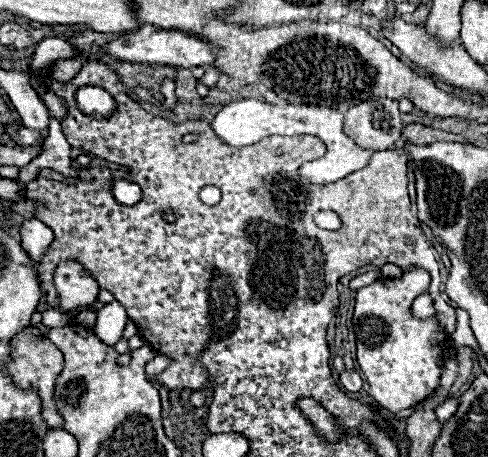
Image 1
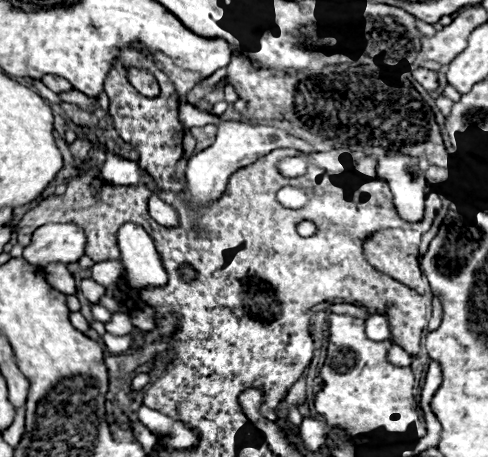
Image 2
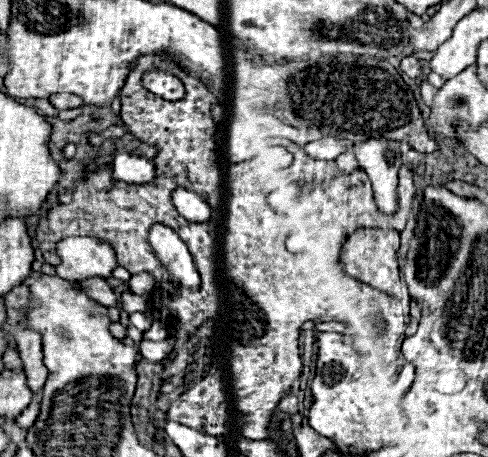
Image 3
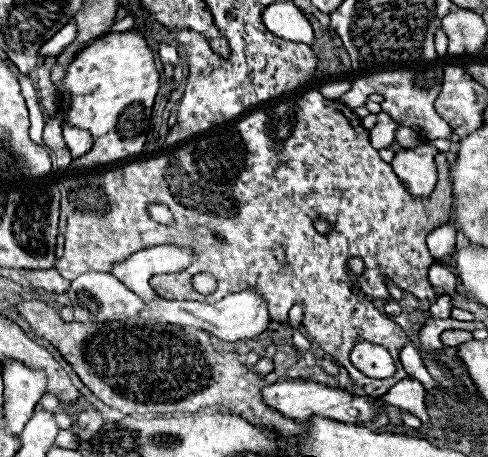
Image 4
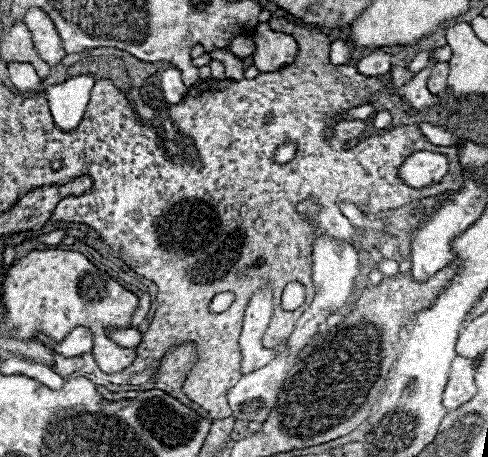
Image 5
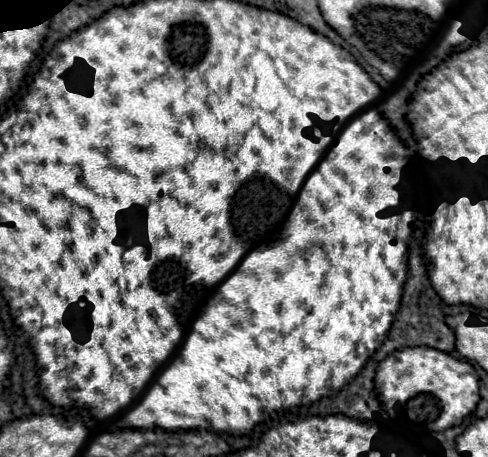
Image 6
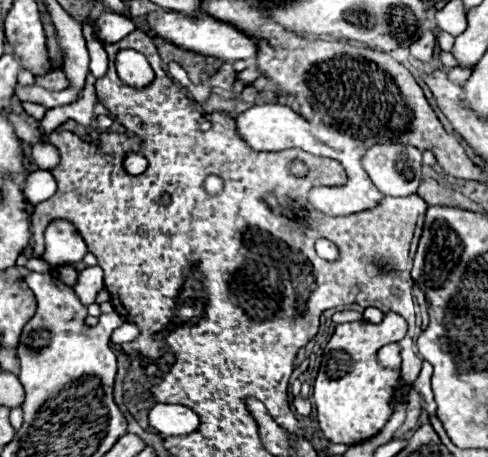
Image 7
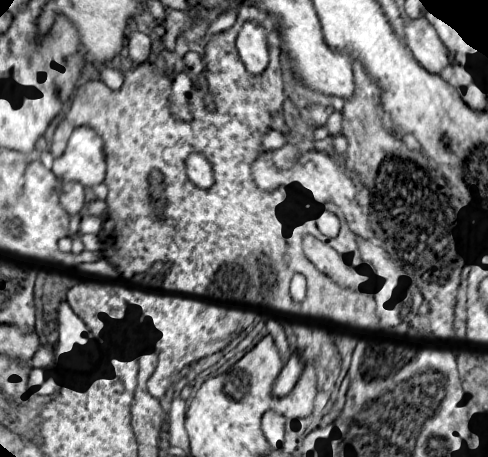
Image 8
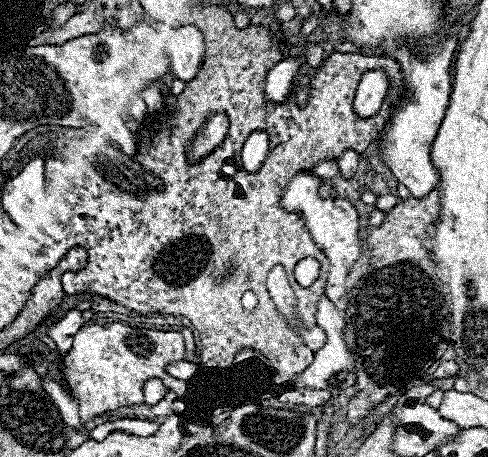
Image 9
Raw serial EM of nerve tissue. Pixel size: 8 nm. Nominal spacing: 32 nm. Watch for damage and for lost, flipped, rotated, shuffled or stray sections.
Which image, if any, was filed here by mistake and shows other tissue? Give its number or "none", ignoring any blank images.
6

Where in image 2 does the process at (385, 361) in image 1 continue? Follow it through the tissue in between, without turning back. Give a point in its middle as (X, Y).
(372, 400)

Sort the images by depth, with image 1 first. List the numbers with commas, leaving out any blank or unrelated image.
1, 7, 4, 5, 8, 9, 3, 2

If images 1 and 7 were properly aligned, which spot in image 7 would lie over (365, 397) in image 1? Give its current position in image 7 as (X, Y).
(311, 423)

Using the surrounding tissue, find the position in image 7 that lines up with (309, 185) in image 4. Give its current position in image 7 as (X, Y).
(168, 240)

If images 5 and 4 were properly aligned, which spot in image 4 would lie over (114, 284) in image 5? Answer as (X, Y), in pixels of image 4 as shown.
(140, 140)

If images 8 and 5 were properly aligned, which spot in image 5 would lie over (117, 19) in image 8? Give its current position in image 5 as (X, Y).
(391, 37)

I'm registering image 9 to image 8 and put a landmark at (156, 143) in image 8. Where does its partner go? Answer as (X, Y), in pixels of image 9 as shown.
(241, 98)

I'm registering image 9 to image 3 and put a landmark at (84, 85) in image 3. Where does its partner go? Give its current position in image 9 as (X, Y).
(359, 14)

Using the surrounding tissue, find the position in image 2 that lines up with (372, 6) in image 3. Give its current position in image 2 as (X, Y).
(379, 15)

